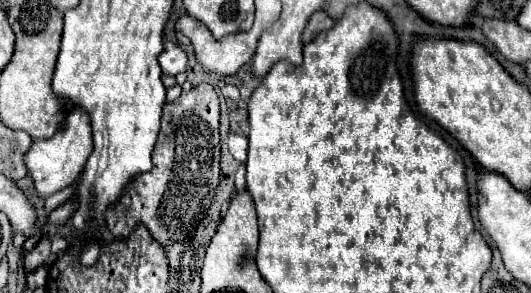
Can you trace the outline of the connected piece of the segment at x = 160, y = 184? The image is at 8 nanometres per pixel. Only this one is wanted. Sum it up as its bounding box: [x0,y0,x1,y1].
[106,84,220,248]

